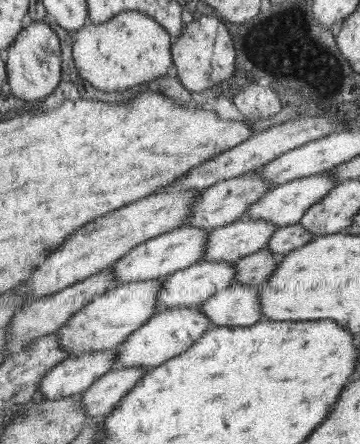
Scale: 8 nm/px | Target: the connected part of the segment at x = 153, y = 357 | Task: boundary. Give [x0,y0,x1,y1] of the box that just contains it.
[112,306,213,369]

